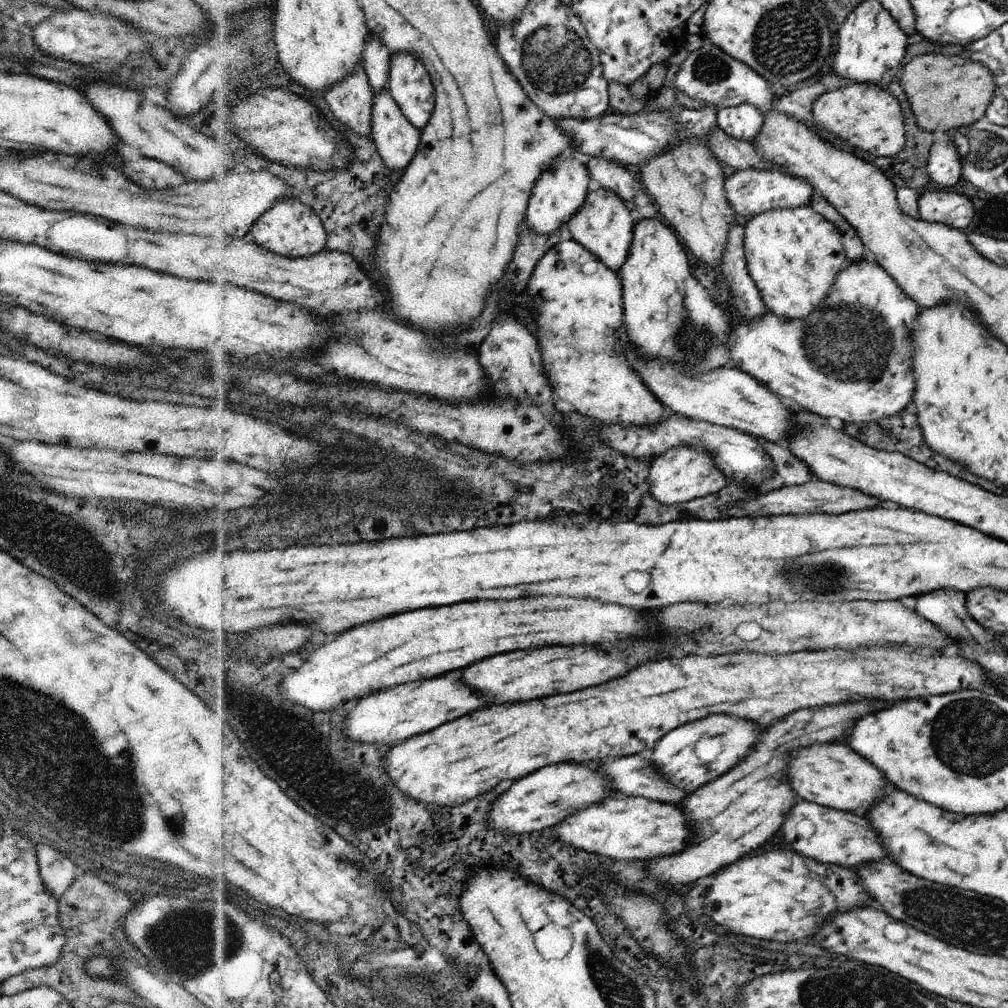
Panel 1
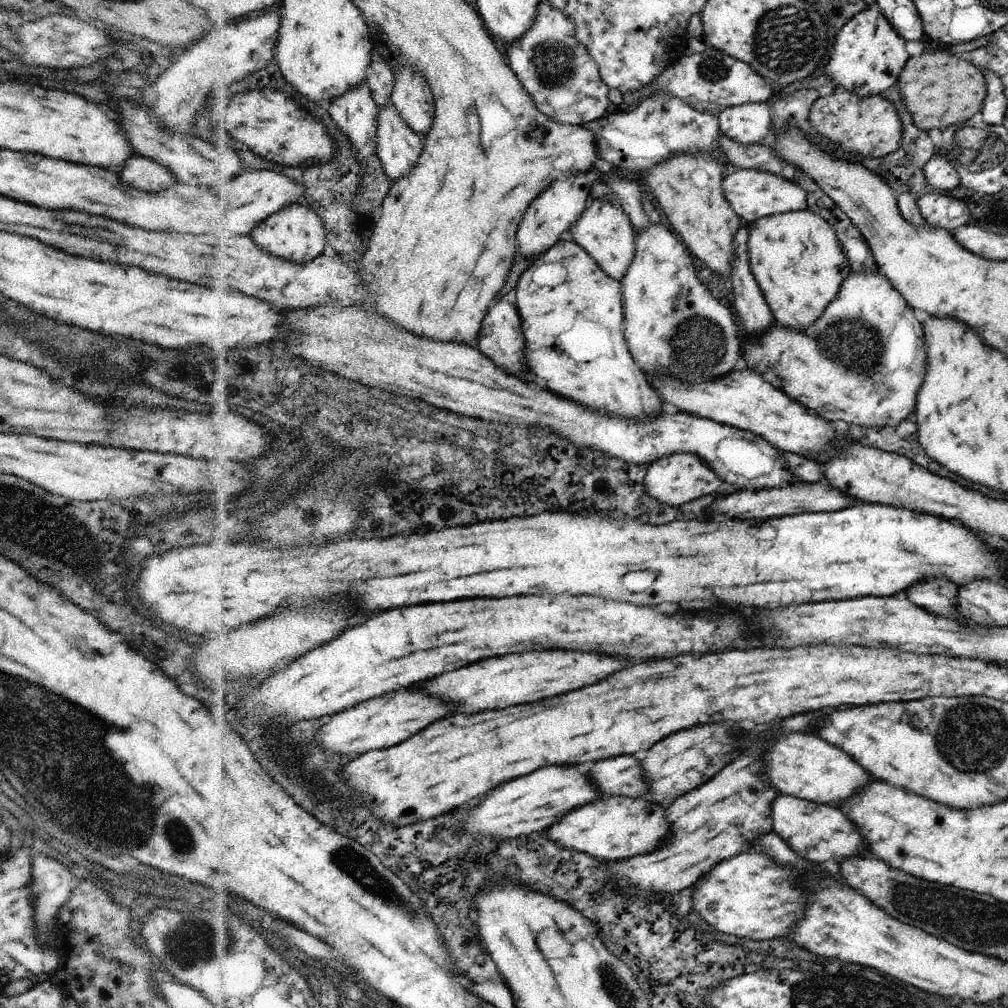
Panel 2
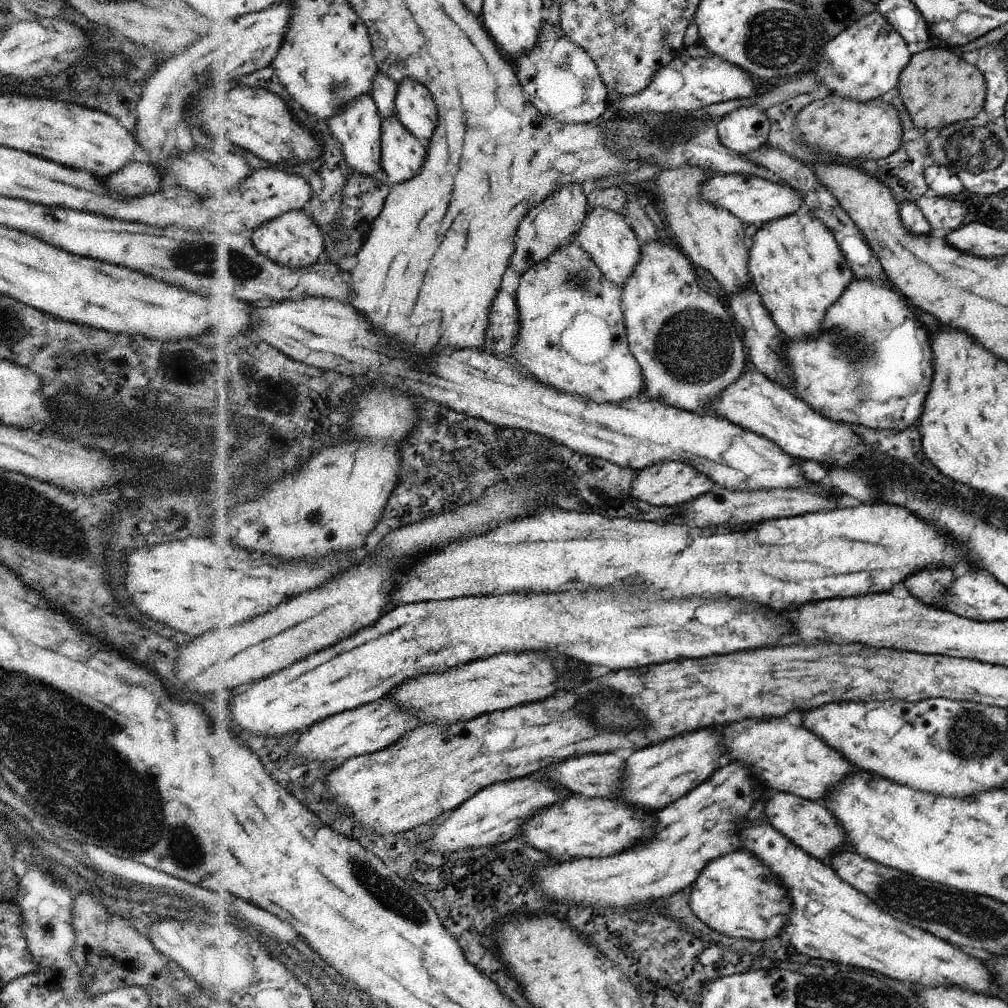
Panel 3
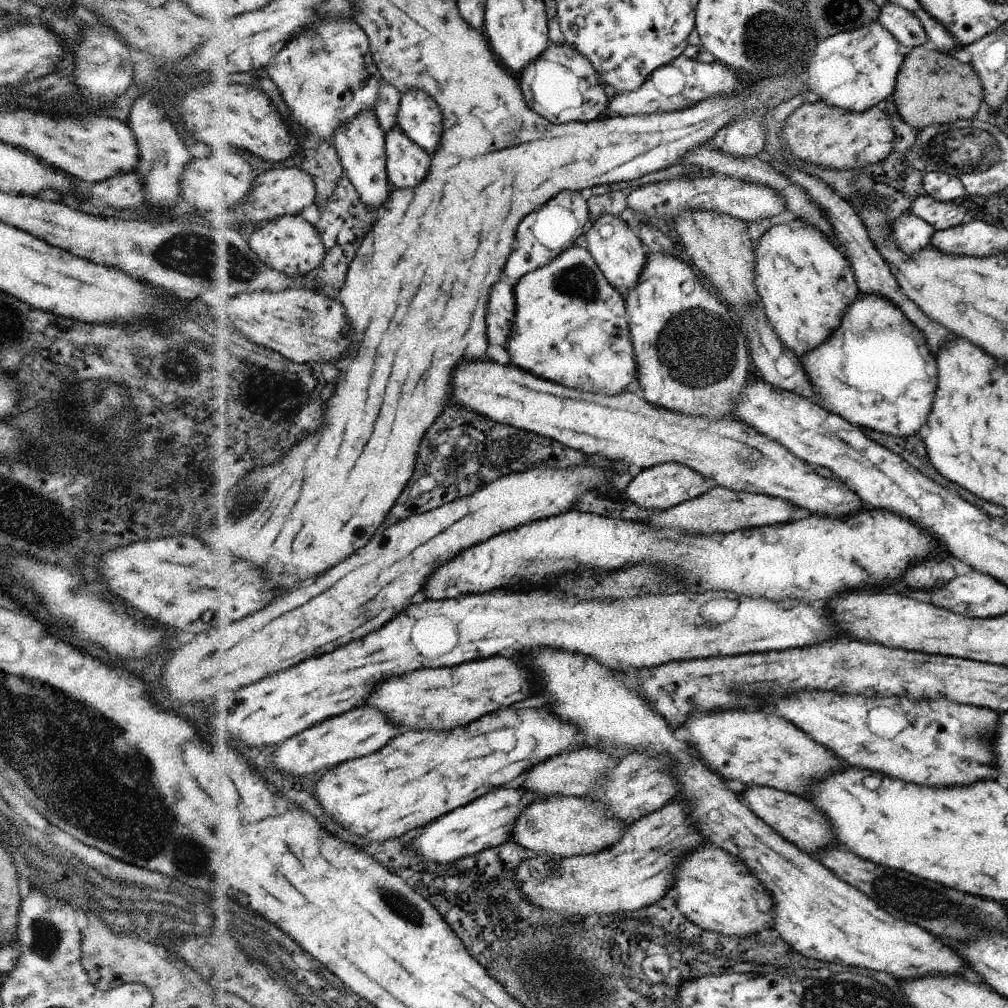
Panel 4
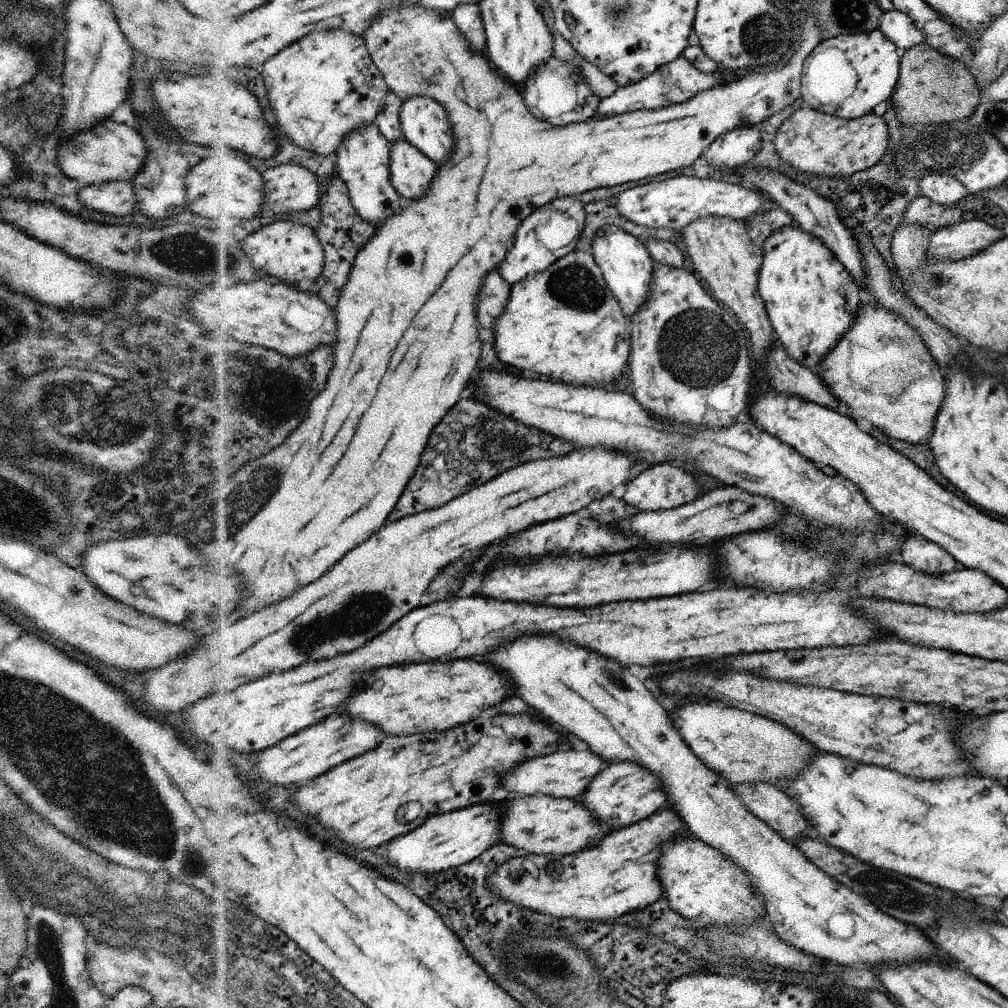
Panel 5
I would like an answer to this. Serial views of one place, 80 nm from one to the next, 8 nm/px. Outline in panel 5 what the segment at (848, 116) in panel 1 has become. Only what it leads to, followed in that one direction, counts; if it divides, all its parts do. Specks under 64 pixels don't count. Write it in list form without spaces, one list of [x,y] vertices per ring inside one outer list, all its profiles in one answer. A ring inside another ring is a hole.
[[[812,107],[797,108],[781,122],[775,136],[775,149],[789,165],[812,174],[852,176],[879,162],[890,146],[890,128],[883,116],[875,113],[860,118],[847,119]]]

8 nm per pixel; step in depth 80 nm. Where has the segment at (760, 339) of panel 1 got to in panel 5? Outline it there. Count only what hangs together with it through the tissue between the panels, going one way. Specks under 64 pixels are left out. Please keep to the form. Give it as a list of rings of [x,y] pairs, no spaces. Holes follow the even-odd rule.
[[[871,299],[860,304],[858,316],[846,336],[838,342],[826,360],[820,360],[818,369],[813,372],[835,396],[843,414],[855,421],[860,418],[868,420],[873,428],[880,429],[889,438],[918,444],[926,442],[934,432],[938,412],[946,398],[946,380],[934,360],[915,327],[911,327],[899,314],[886,310]]]

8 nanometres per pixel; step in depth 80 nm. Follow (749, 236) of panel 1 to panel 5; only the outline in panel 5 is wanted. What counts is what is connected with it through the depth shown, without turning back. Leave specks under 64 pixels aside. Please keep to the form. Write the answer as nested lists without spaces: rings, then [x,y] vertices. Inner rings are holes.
[[[798,224],[774,232],[772,237],[764,242],[762,249],[764,256],[759,273],[759,293],[765,302],[776,340],[795,361],[814,371],[818,369],[820,360],[828,358],[828,354],[854,324],[864,298],[860,284],[817,236],[802,230]]]

